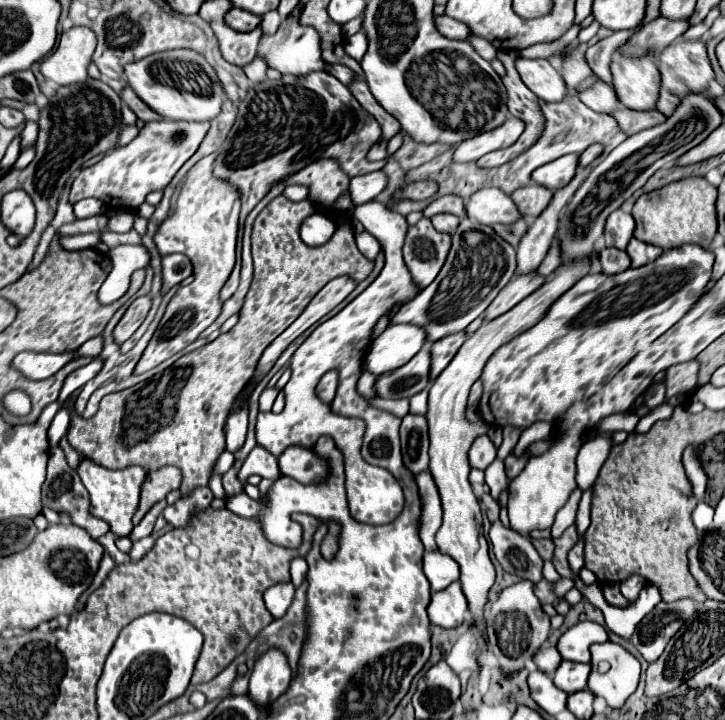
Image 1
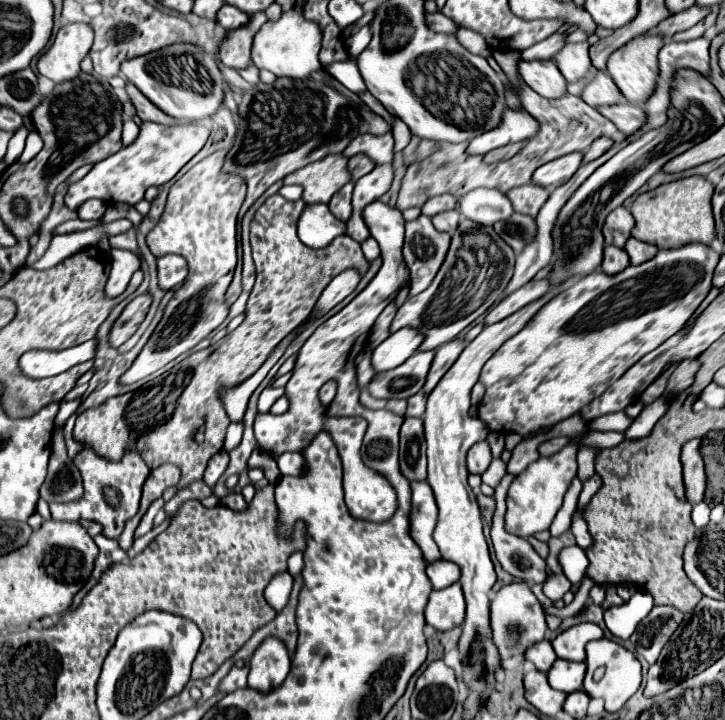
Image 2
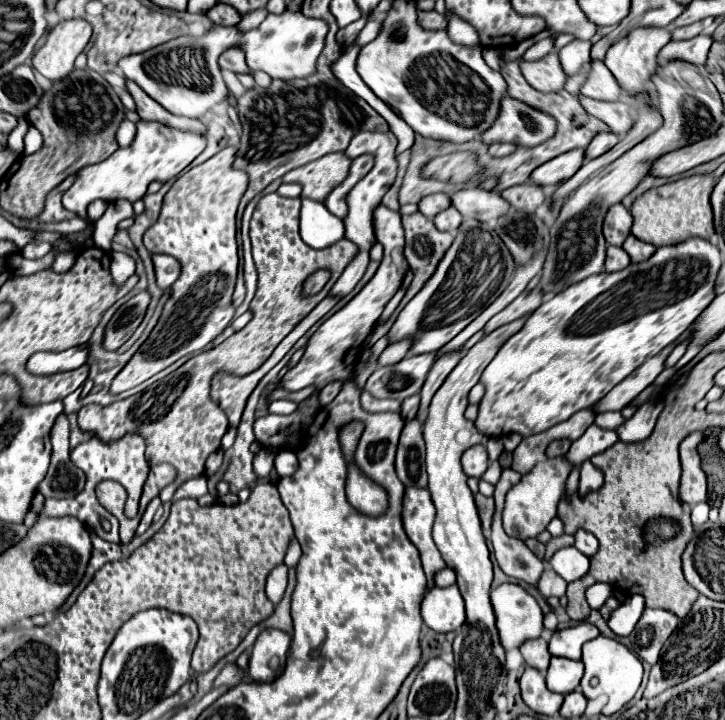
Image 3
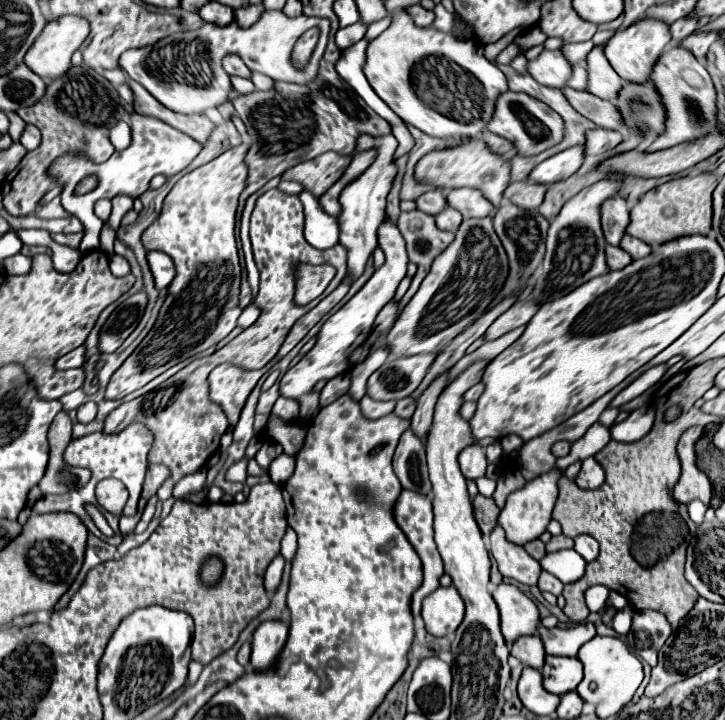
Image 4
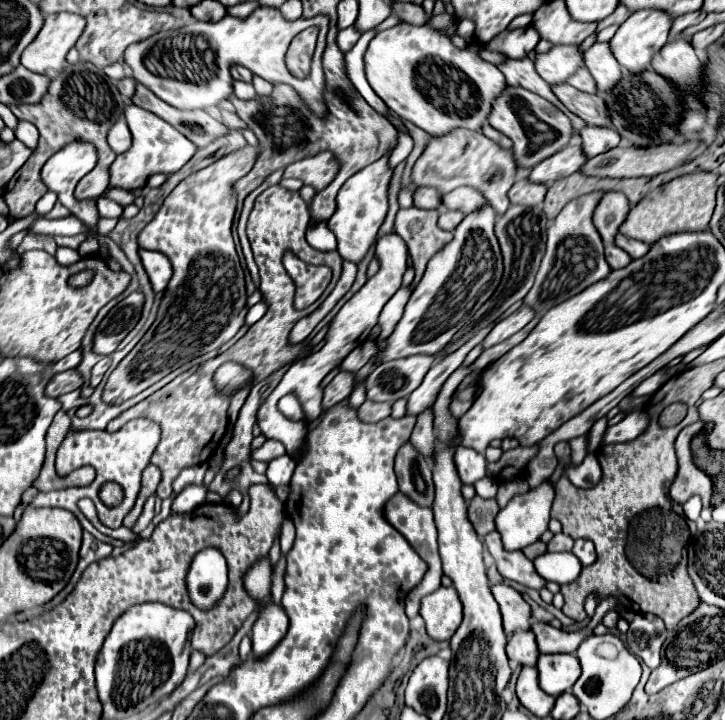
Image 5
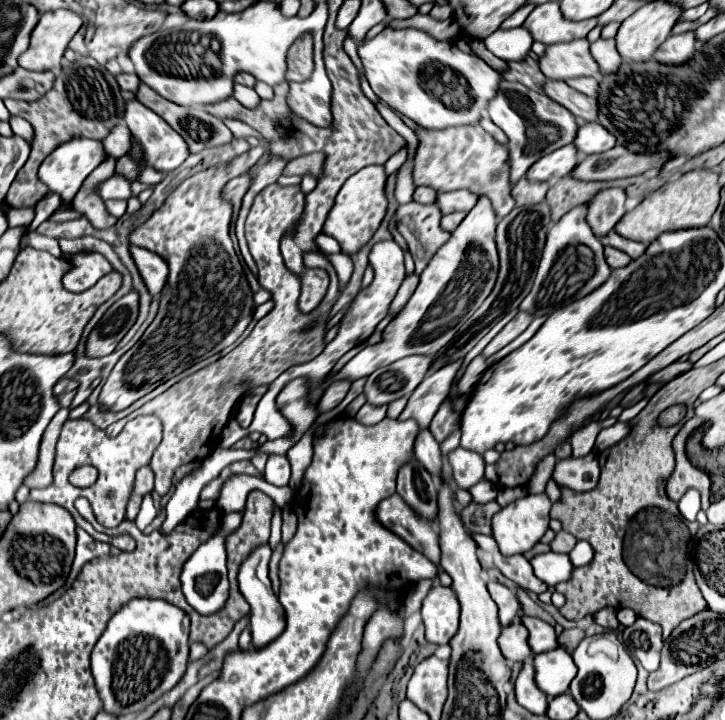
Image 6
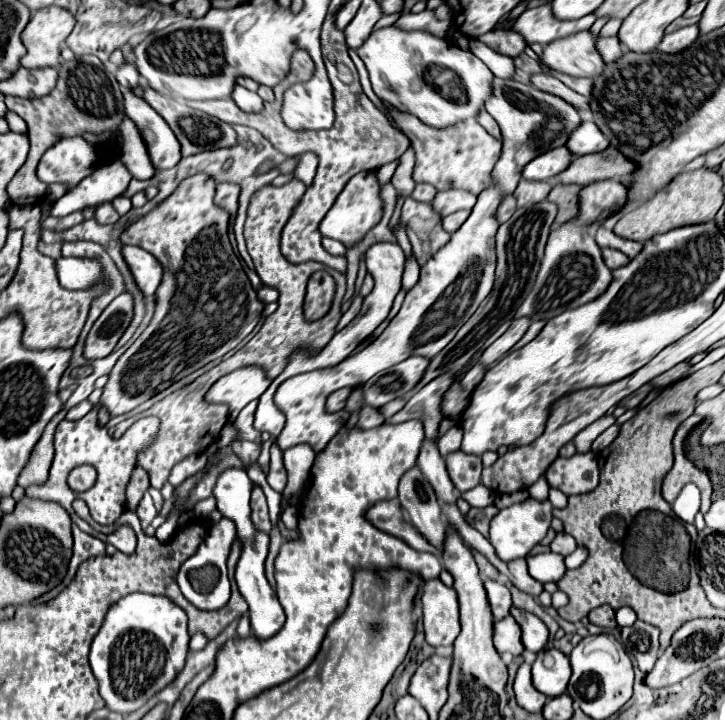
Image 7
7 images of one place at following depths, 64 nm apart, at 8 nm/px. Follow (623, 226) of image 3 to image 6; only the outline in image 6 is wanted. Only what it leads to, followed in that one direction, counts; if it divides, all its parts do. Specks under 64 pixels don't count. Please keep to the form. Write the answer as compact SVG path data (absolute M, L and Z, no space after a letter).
M606 188L594 194L588 200L588 214L586 222L590 224L592 232L596 236L604 236L610 232L618 220L626 214L626 194L622 188Z

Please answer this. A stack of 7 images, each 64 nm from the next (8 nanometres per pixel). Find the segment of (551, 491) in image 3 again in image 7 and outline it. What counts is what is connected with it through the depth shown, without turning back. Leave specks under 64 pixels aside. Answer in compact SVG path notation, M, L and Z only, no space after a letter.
M524 500L520 504L514 504L510 508L500 510L492 522L490 522L490 544L500 556L500 560L510 562L516 558L526 558L528 552L546 536L548 528L552 522L552 504L548 500L538 502L538 500Z

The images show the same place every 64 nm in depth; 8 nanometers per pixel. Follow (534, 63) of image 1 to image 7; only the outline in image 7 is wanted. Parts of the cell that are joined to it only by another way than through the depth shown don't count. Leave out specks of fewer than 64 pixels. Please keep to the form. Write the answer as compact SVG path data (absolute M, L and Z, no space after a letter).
M590 30L564 36L560 40L550 42L544 48L544 54L540 60L550 68L570 76L596 78L604 70L602 56L596 48L596 40L598 38Z

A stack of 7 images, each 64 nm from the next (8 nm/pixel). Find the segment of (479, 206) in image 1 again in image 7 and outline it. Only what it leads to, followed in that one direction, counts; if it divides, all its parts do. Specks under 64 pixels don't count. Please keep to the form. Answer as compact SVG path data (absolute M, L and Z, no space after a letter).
M446 190L446 192L438 192L434 196L434 200L430 202L430 206L444 218L448 214L454 214L458 210L470 210L476 204L476 196L472 196L470 192L464 190Z

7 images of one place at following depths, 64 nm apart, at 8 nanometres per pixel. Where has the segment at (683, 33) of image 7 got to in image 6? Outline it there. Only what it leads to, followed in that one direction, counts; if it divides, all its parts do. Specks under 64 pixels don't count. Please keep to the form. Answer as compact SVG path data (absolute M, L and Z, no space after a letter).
M694 32L668 36L654 52L654 58L664 64L682 64L684 60L690 60L690 56L694 54L694 44L696 44Z

